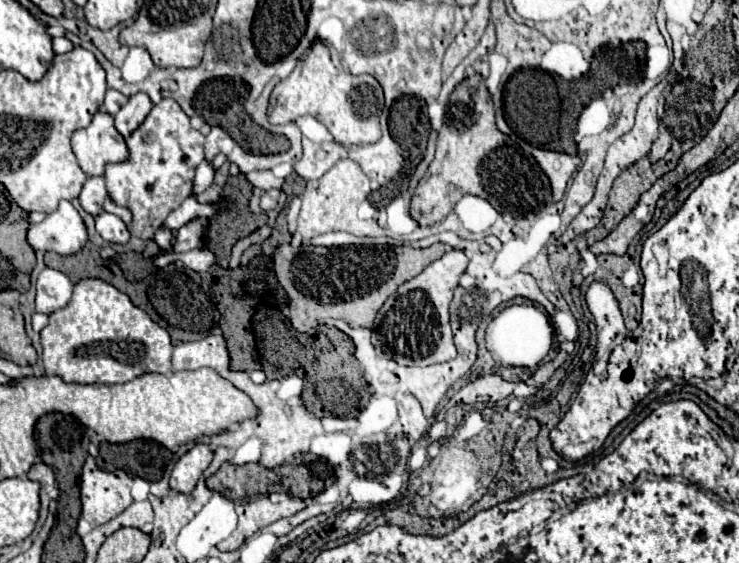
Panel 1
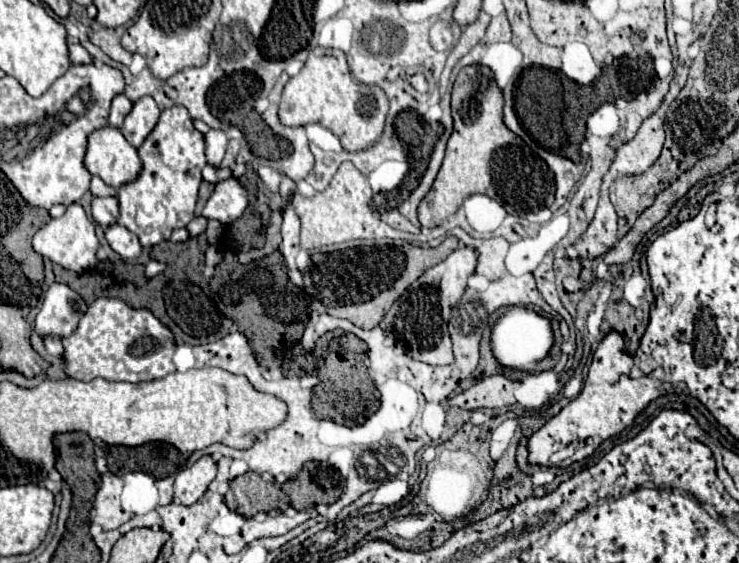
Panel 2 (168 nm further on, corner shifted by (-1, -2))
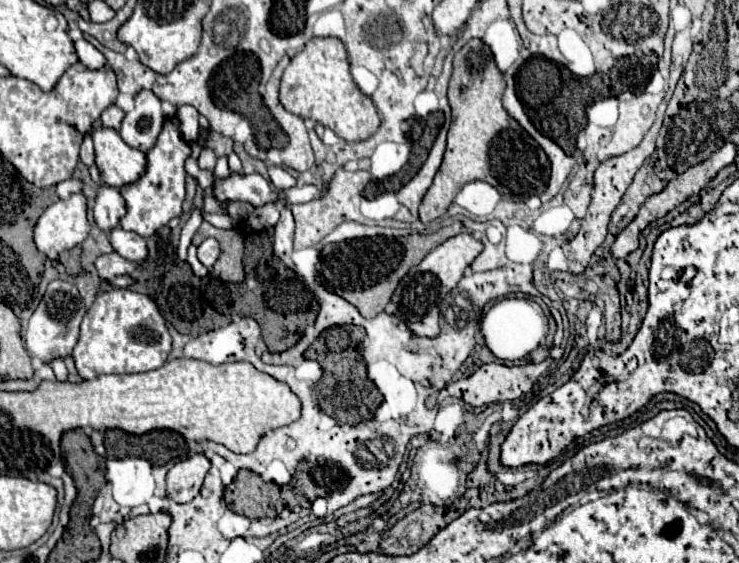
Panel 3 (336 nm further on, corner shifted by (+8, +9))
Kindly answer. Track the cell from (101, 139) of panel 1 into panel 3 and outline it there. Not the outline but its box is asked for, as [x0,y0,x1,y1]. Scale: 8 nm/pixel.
[92,127,148,189]

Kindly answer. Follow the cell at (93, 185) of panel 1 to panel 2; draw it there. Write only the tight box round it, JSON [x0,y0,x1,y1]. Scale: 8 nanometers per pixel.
[91,196,117,228]

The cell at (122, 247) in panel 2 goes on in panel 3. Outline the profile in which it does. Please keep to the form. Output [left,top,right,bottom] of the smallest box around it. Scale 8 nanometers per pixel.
[110,227,148,263]

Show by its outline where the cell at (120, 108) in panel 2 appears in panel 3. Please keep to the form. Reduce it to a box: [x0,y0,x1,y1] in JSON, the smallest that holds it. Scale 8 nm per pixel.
[102,107,124,129]

